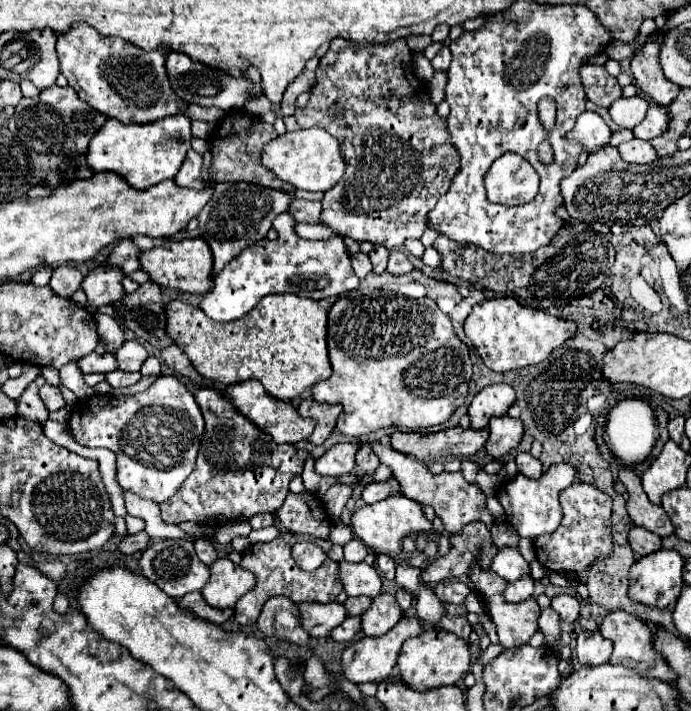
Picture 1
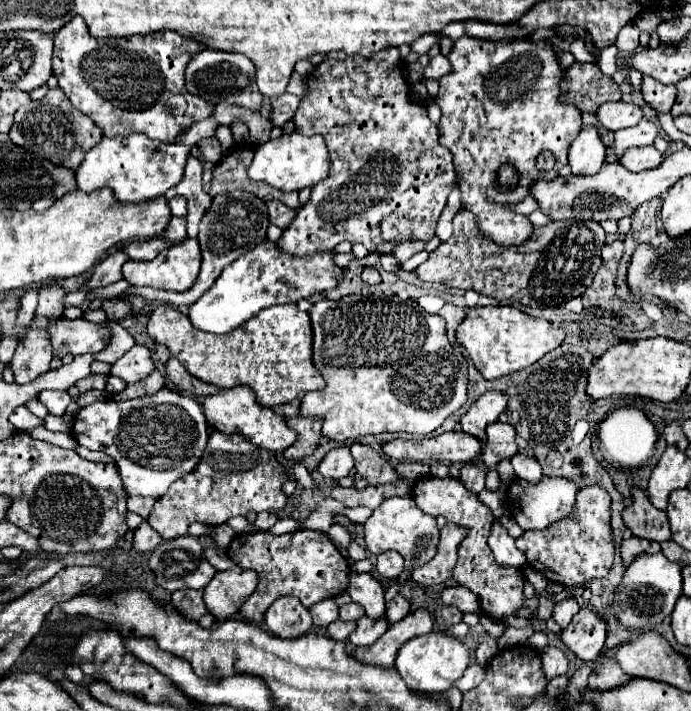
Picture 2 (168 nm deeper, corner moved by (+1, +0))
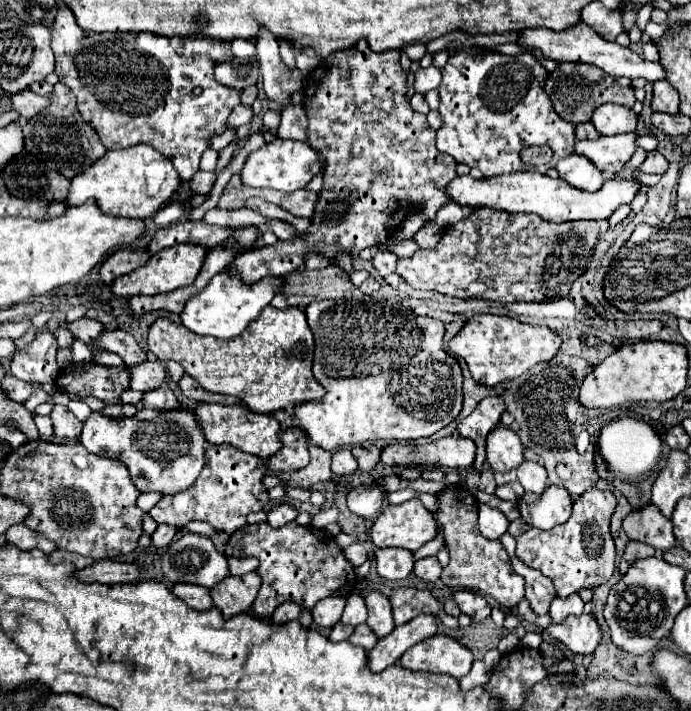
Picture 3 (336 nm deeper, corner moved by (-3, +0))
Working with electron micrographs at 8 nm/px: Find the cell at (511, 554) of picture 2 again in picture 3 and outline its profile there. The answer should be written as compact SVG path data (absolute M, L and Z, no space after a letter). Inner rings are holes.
M479 505L479 529L483 537L499 541L505 535L507 527L509 527L509 521L499 509Z

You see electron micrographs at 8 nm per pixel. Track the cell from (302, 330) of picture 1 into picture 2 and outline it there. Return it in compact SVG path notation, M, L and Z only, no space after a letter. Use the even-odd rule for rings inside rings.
M295 303L285 307L269 307L229 335L209 335L199 331L191 327L187 315L179 313L171 305L159 305L149 317L147 335L157 345L165 345L171 355L177 357L197 379L221 389L233 389L239 385L251 387L261 407L273 409L301 397L307 391L321 391L325 387L323 377L311 361L313 333L309 315L299 311Z

